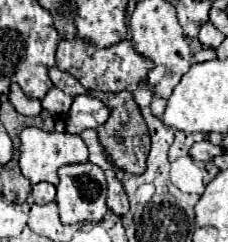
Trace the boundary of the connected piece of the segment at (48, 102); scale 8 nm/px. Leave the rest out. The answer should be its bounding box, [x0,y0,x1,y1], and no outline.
[41,87,73,115]

